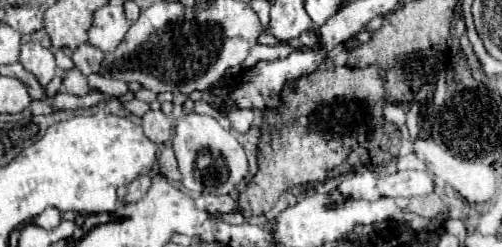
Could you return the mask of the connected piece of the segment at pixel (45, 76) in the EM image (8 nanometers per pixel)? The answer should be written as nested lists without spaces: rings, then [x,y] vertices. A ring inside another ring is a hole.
[[[31,38],[29,42],[25,42],[21,46],[21,58],[19,58],[19,62],[23,64],[25,70],[33,72],[43,86],[47,86],[53,80],[53,76],[55,76],[57,64],[55,64],[53,52],[47,50],[47,48],[43,48],[37,38]]]

